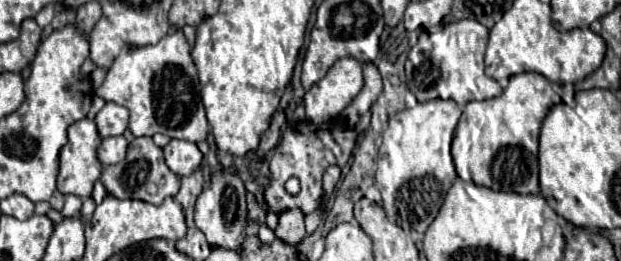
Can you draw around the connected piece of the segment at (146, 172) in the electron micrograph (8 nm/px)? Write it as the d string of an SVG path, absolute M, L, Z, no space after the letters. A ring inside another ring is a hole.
M135 138L129 144L127 158L121 164L105 166L105 172L101 176L101 184L107 188L107 192L115 198L135 198L143 202L151 202L159 206L165 198L175 196L179 188L179 176L175 176L165 160L163 160L163 150L153 144L151 138Z

